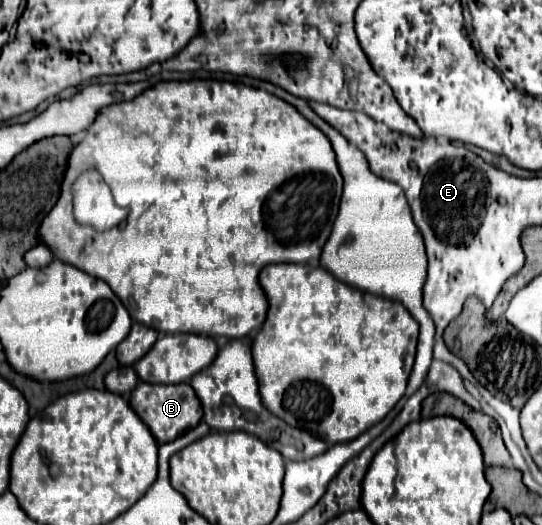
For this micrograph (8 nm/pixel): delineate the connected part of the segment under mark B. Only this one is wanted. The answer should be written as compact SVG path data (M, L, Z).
M139 383L137 389L131 393L129 399L135 413L143 419L143 423L151 429L157 443L173 441L181 433L197 427L197 423L203 419L203 407L189 383L177 383L177 385L153 385L153 383Z

